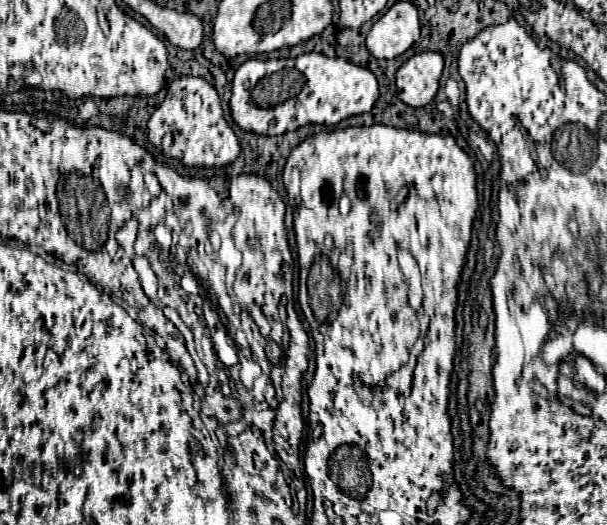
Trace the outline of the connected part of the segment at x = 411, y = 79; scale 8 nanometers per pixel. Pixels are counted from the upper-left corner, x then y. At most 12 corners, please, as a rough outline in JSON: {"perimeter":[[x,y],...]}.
{"perimeter":[[412,55],[396,73],[398,97],[410,107],[438,93],[444,57]]}

